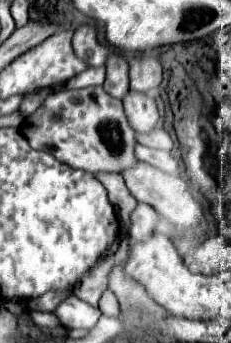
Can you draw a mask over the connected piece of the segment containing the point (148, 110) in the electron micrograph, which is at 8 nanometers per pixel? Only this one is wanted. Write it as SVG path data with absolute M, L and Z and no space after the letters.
M129 89L129 93L123 97L123 105L129 123L137 133L147 133L157 127L159 111L153 97Z

